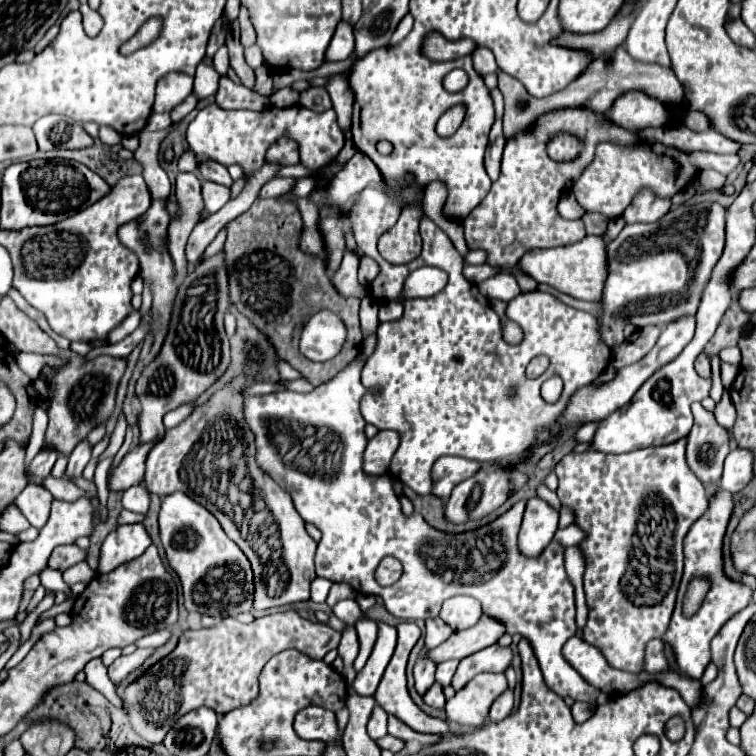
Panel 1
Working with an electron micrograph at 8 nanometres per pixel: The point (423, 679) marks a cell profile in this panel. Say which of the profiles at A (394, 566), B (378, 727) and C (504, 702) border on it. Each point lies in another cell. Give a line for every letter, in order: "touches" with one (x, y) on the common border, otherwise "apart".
A: apart
B: apart
C: apart

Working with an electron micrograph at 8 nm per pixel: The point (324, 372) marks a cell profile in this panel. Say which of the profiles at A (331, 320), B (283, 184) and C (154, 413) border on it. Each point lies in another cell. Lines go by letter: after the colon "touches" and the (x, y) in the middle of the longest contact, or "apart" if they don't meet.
A: touches (309, 320)
B: touches (269, 197)
C: touches (228, 276)

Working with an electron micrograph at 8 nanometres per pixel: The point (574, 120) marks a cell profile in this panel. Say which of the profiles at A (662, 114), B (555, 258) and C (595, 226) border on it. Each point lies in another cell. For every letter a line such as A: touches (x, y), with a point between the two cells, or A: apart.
A: touches (621, 126)
B: touches (550, 247)
C: touches (584, 225)

